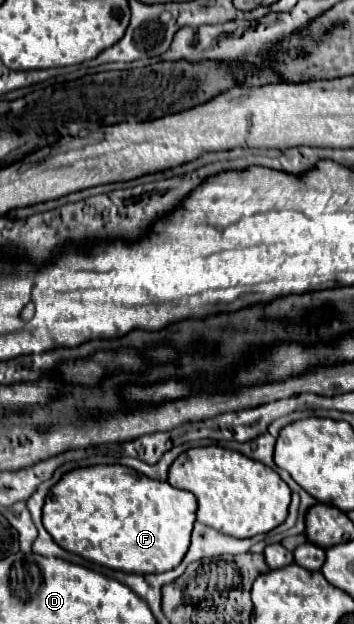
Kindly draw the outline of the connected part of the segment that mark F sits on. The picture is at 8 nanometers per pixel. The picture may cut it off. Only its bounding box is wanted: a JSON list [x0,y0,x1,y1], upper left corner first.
[42,464,196,573]

